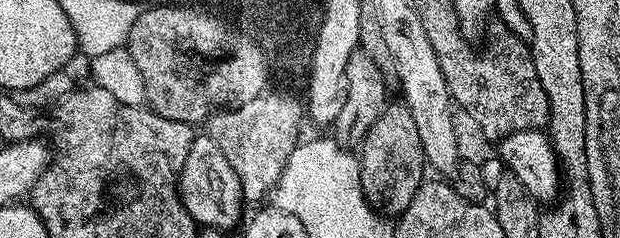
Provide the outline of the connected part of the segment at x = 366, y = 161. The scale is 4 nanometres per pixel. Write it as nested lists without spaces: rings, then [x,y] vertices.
[[[390,102],[386,106],[385,112],[378,117],[359,144],[359,162],[365,200],[386,216],[400,217],[404,214],[415,193],[421,188],[427,172],[419,129],[415,129],[415,117],[411,117],[411,109],[404,102]]]

